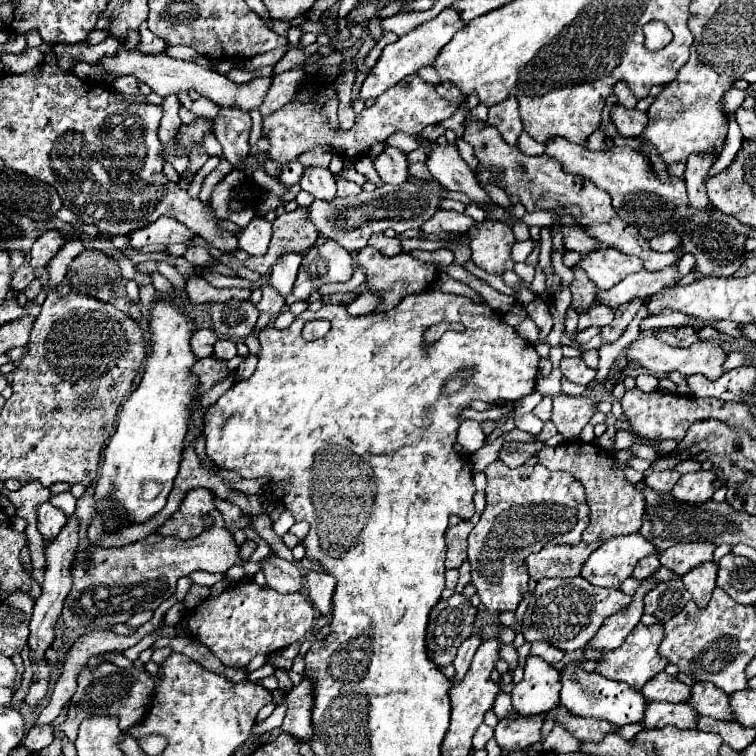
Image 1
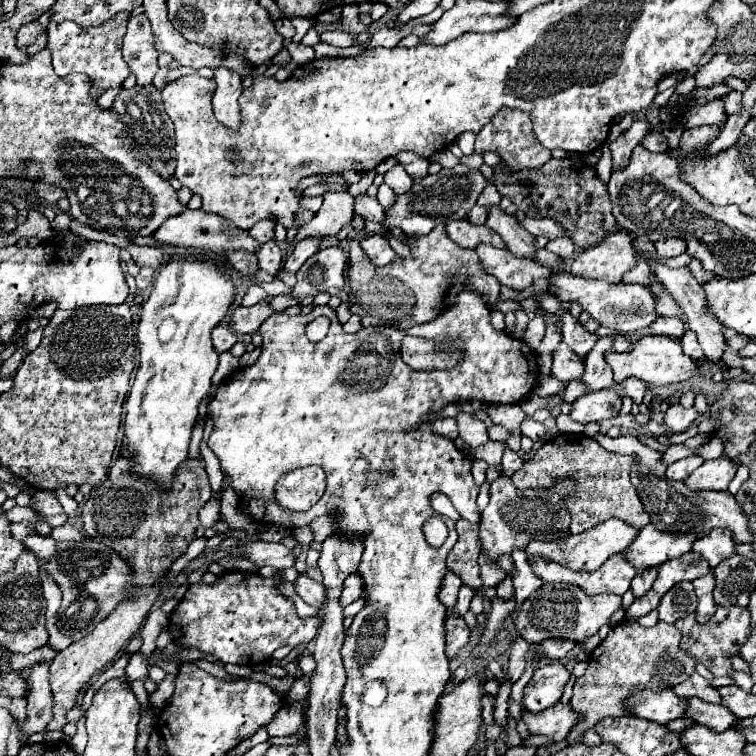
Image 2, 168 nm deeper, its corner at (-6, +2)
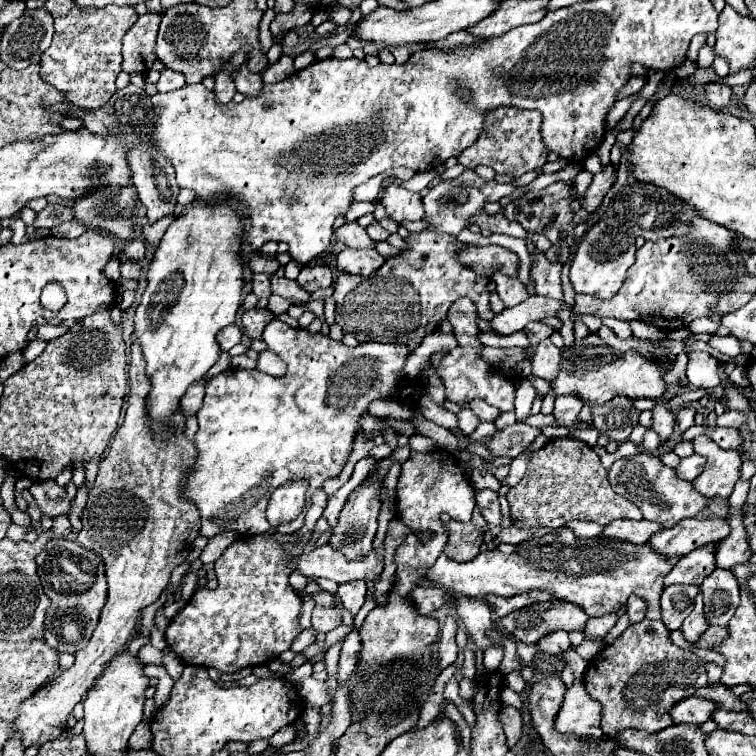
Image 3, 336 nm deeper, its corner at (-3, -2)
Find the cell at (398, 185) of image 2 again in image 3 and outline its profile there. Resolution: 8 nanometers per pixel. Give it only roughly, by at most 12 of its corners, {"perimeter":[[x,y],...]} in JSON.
{"perimeter":[[389,184],[381,202],[397,222],[423,218],[417,192]]}

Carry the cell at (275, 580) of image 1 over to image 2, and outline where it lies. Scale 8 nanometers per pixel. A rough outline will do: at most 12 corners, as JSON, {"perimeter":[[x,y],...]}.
{"perimeter":[[300,574],[294,588],[306,604],[322,608],[324,586]]}

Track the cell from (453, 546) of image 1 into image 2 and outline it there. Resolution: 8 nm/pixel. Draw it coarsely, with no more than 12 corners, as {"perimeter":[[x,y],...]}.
{"perimeter":[[458,520],[448,570],[466,586],[482,586],[478,524]]}

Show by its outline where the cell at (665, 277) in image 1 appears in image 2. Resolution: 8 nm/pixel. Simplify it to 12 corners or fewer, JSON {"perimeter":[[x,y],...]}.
{"perimeter":[[550,278],[548,294],[578,302],[600,326],[634,332],[658,314],[640,284]]}

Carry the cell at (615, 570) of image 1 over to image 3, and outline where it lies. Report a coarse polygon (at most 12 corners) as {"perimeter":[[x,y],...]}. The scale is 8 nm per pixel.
{"perimeter":[[723,498],[695,518],[647,540],[657,554],[681,558],[729,534]]}

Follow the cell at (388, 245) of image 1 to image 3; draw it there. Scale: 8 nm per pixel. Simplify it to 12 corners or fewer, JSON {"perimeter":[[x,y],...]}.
{"perimeter":[[343,248],[337,268],[371,276],[385,258],[375,248]]}

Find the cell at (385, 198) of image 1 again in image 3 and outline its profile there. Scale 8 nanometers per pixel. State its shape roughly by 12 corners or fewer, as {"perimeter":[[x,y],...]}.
{"perimeter":[[473,170],[423,196],[429,230],[457,236],[467,220],[509,196],[511,184]]}

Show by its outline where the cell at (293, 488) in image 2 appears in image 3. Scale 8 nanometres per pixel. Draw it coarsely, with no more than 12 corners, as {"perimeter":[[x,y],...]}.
{"perimeter":[[277,488],[273,528],[235,540],[165,640],[185,664],[233,674],[301,632],[291,556],[269,540],[303,512]]}

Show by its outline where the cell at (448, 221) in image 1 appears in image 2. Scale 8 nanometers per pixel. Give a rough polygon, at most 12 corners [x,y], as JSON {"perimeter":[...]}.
{"perimeter":[[454,220],[446,232],[460,248],[474,250],[482,242],[506,248],[488,226]]}

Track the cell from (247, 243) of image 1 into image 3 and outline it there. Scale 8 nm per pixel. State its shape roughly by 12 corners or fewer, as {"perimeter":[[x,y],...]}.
{"perimeter":[[269,274],[271,290],[295,304],[305,304],[309,294],[295,280]]}

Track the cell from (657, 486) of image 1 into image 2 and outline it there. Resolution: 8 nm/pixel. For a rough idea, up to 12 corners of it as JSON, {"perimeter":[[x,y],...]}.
{"perimeter":[[688,456],[670,464],[670,480],[686,480],[704,460]]}

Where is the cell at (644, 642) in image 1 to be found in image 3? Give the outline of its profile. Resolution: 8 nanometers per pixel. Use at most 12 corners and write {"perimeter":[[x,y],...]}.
{"perimeter":[[661,620],[631,624],[583,676],[601,730],[659,732],[707,684]]}

